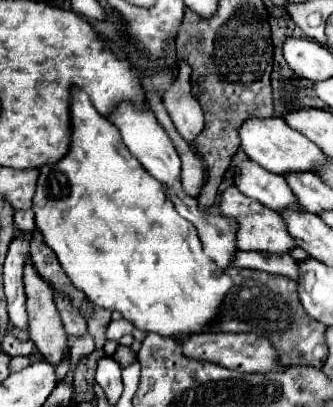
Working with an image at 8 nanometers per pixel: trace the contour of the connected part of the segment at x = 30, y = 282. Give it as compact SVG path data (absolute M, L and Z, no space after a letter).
M26 259L24 265L24 287L26 287L26 309L28 309L28 317L30 317L30 339L36 343L38 351L42 353L42 357L52 363L52 365L60 365L64 351L68 349L68 335L62 327L58 309L54 305L54 297L52 297L52 287L38 275L38 271L32 267L32 259Z

